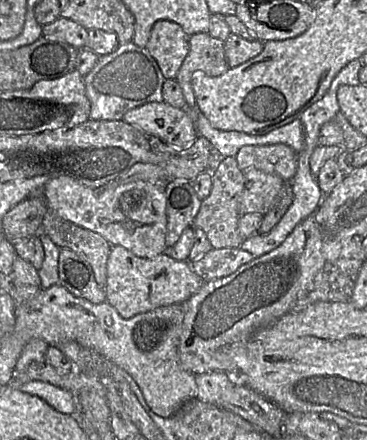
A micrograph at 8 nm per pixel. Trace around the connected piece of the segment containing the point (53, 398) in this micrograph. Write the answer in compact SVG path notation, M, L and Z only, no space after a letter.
M29 381L17 386L22 392L38 396L54 410L72 415L77 408L77 398L71 392L43 381Z

